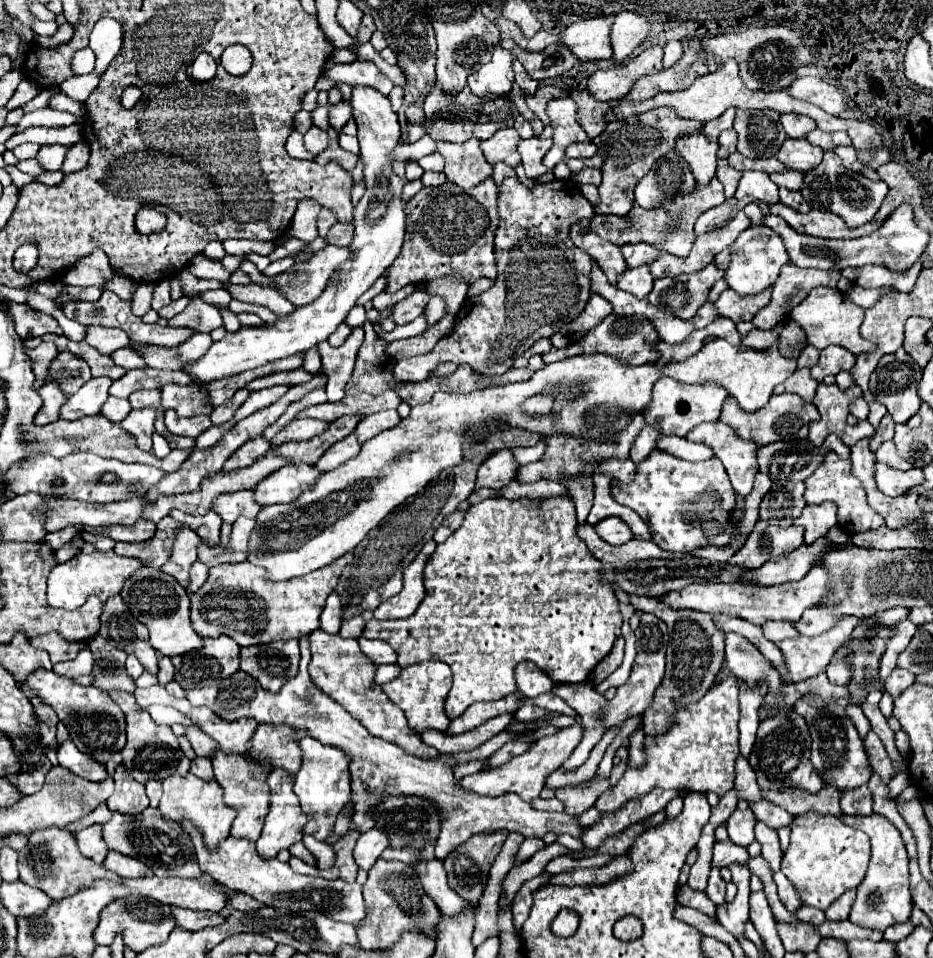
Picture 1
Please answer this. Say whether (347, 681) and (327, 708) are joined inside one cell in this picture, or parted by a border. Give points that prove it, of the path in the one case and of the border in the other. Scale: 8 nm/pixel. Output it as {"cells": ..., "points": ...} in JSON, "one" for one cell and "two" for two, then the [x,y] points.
{"cells":"two","points":[[309,667],[308,670],[312,682],[324,694],[333,698],[339,705],[342,705],[364,726]]}

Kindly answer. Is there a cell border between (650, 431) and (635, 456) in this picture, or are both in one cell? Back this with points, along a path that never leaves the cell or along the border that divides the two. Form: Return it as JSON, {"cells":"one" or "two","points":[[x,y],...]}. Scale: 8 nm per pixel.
{"cells":"one","points":[[646,442]]}

